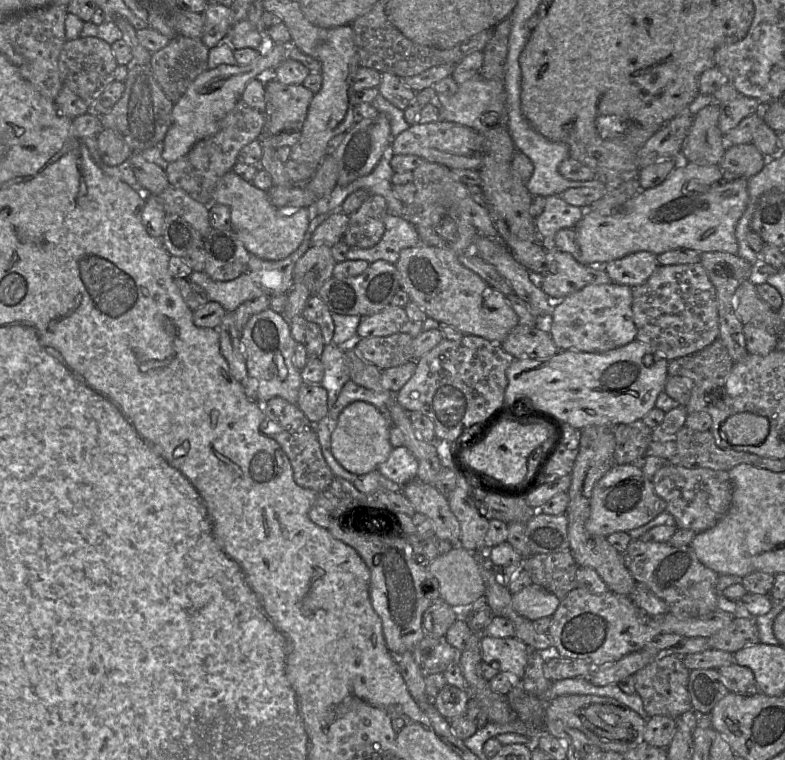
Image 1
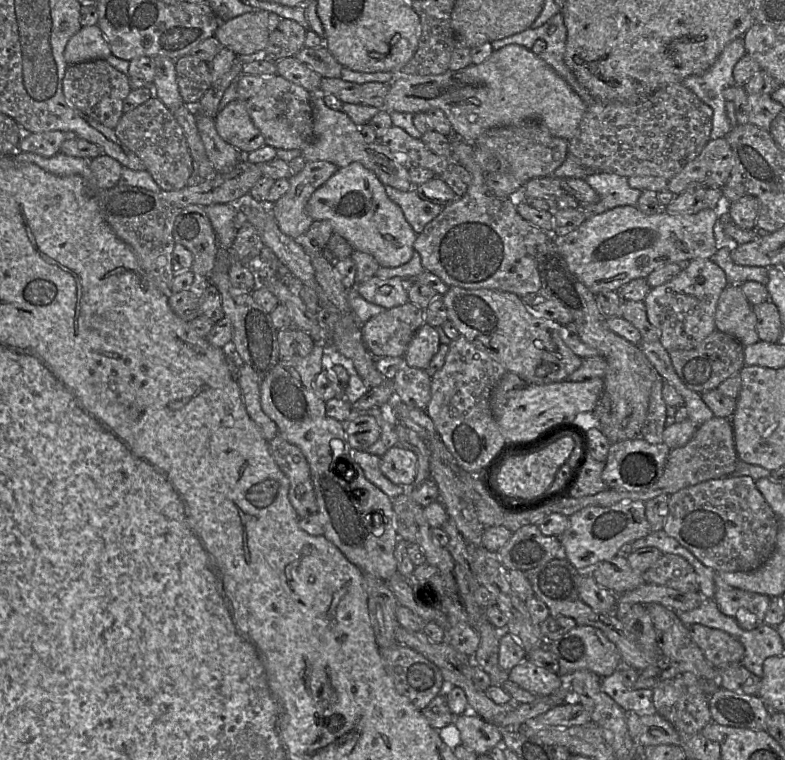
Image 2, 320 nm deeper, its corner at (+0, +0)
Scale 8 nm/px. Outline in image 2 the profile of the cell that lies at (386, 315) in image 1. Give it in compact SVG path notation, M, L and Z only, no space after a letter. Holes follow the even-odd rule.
M407 302L370 318L362 325L362 336L375 358L404 357L413 336L425 323L424 309Z

